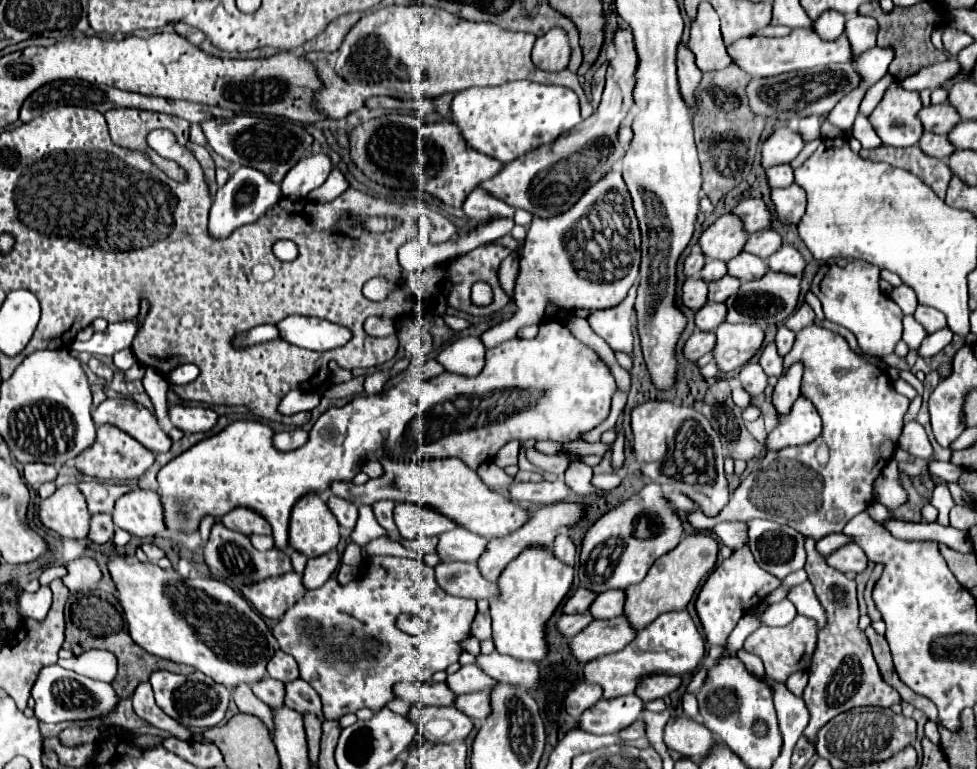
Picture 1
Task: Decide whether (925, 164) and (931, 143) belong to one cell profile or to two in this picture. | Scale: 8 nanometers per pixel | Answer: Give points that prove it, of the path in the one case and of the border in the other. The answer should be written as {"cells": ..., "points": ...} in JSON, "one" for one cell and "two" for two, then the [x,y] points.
{"cells":"two","points":[[919,146],[920,149],[924,150],[924,153],[927,153],[932,157],[936,157],[936,159],[948,159]]}

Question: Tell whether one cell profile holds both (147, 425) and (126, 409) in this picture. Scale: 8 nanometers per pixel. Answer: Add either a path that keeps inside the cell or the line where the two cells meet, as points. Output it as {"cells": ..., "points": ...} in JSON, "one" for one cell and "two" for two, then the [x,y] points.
{"cells":"one","points":[[131,425]]}

